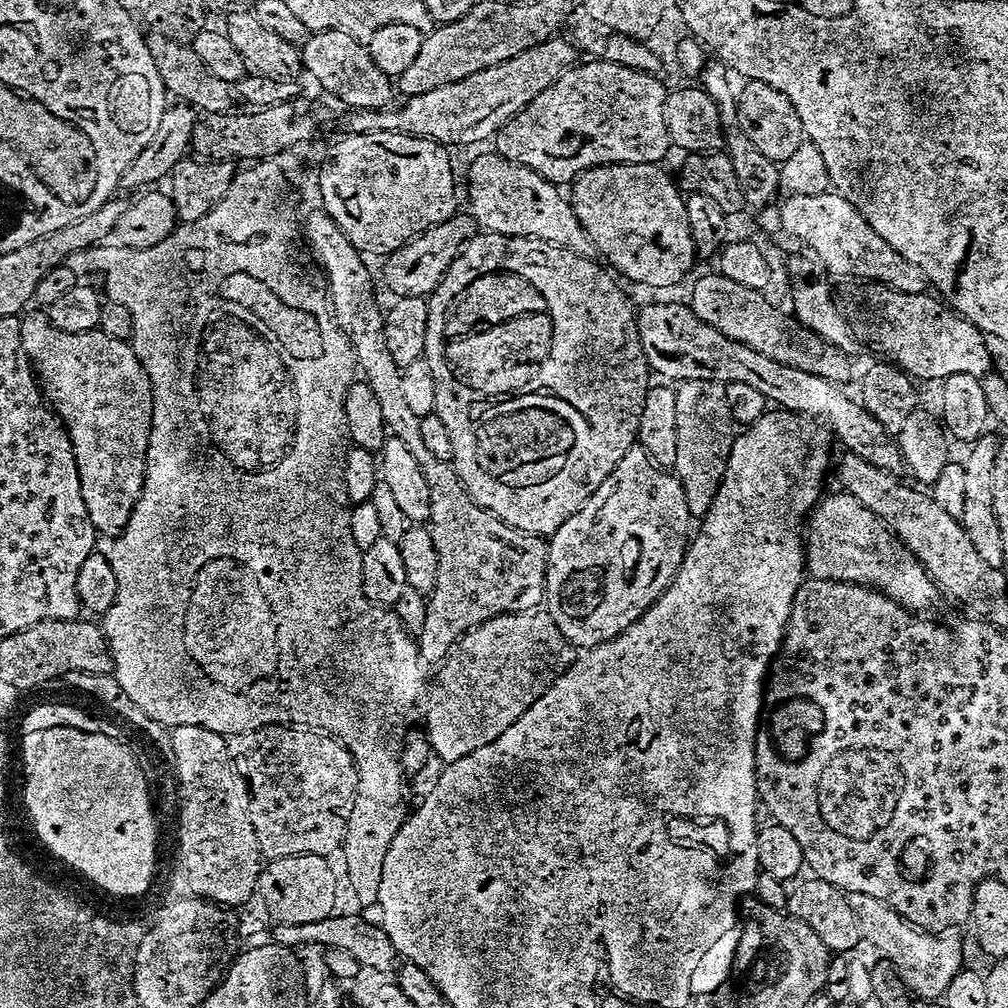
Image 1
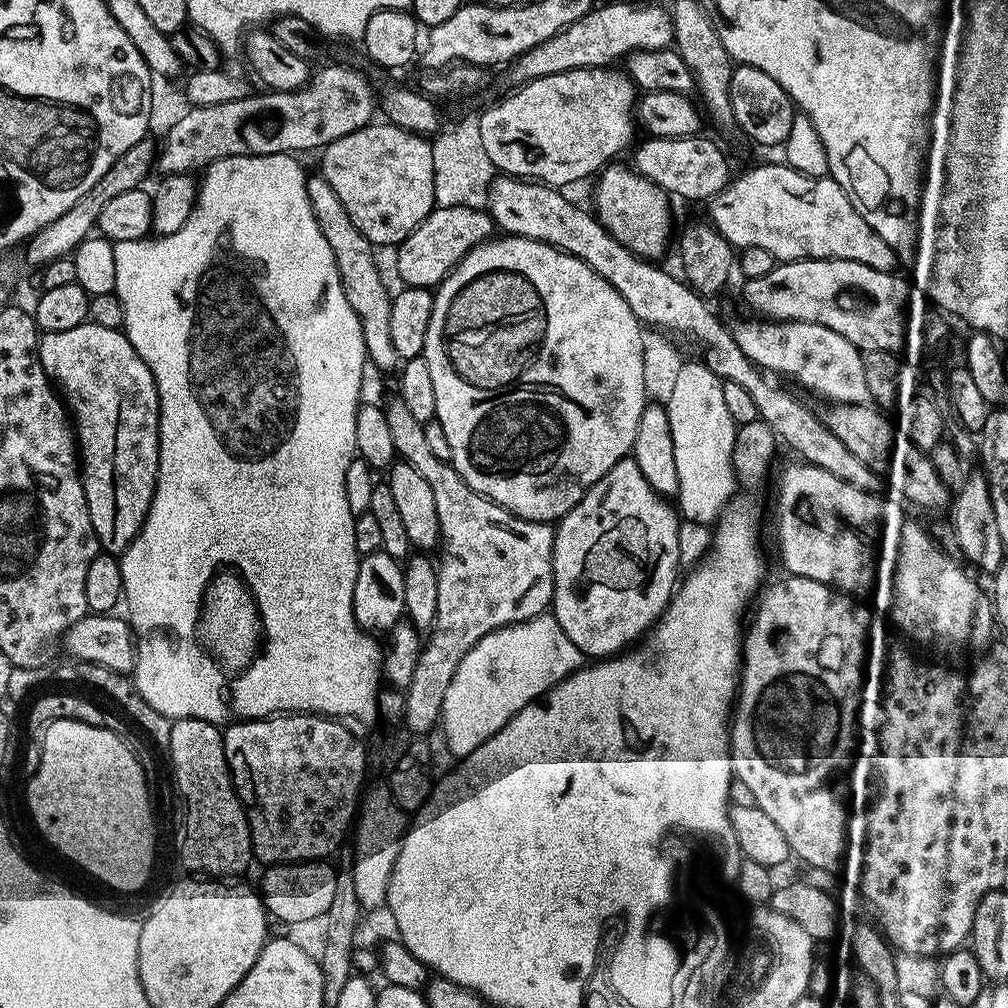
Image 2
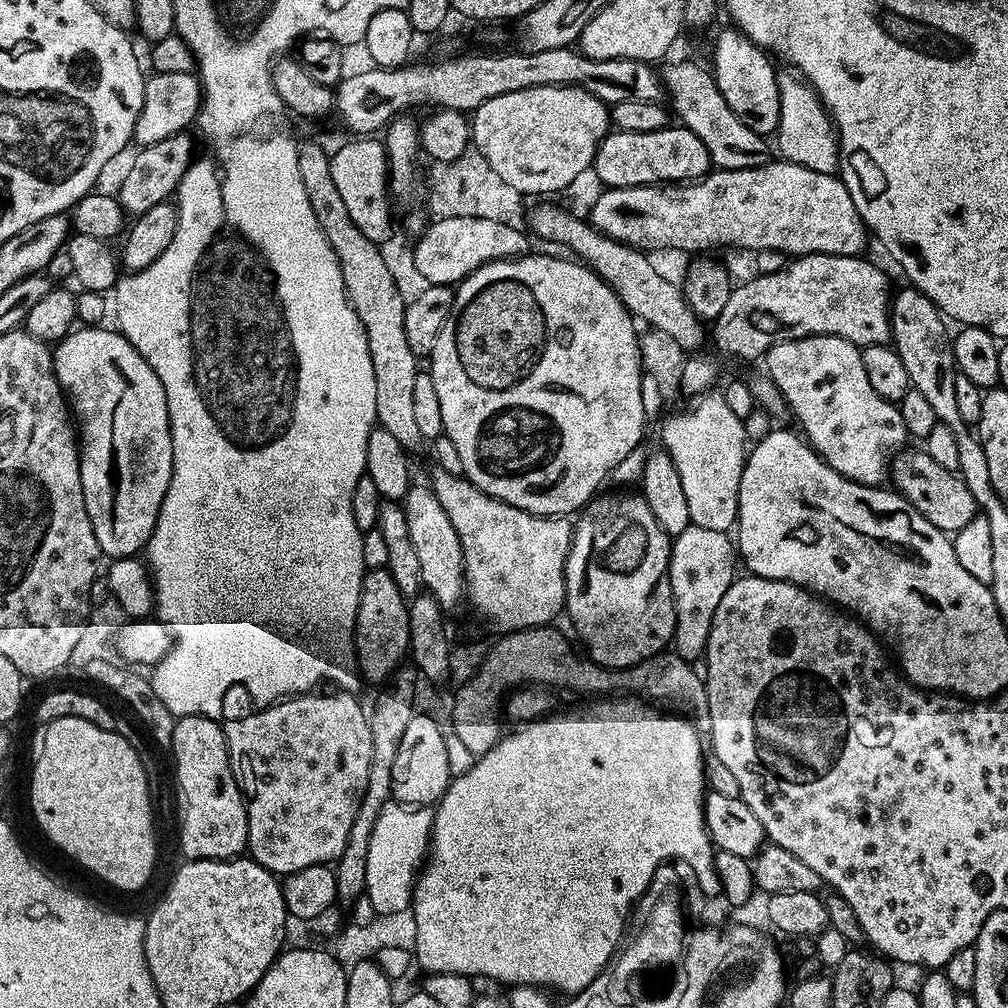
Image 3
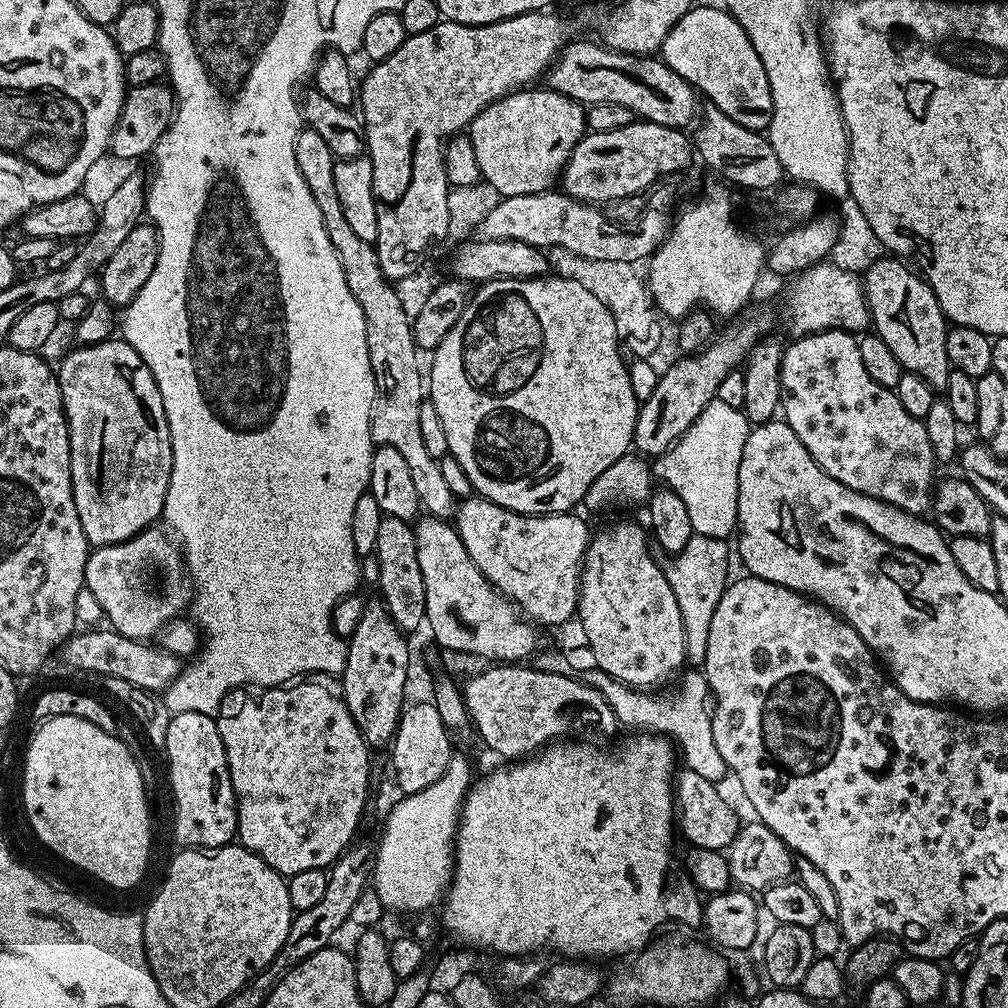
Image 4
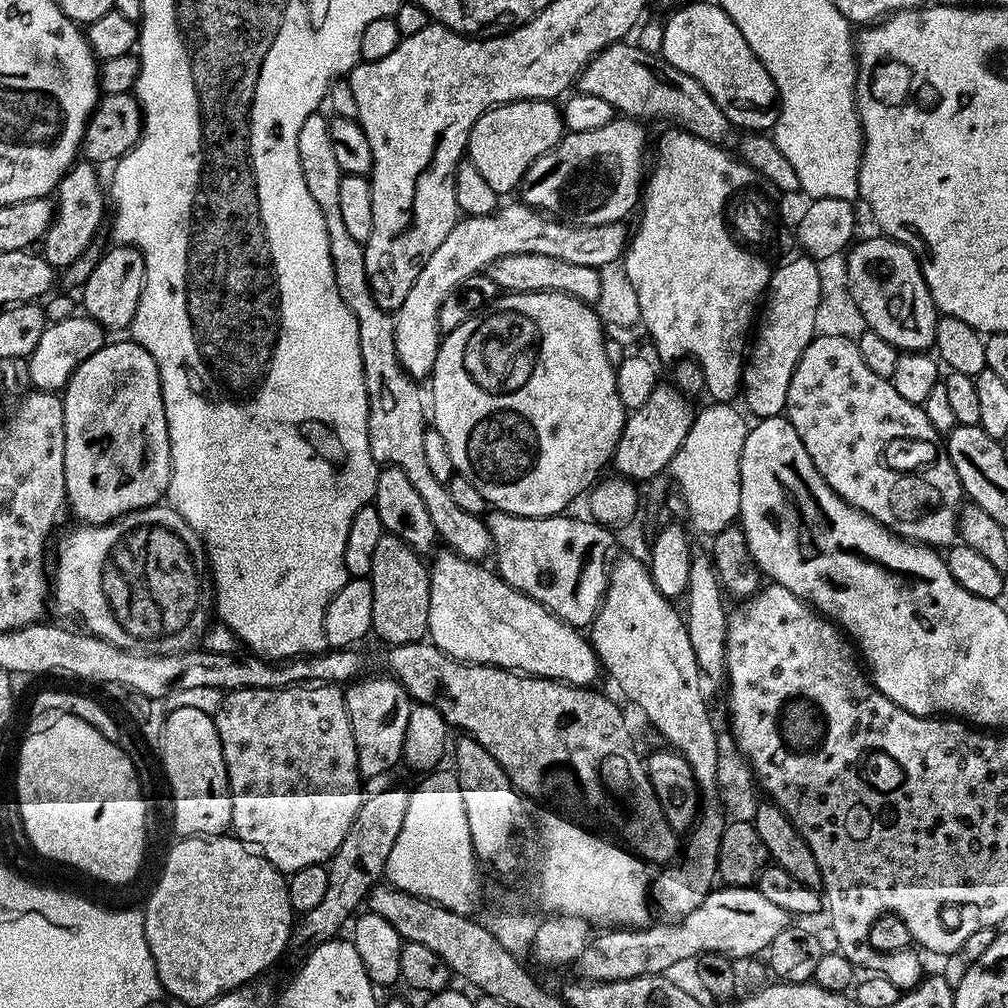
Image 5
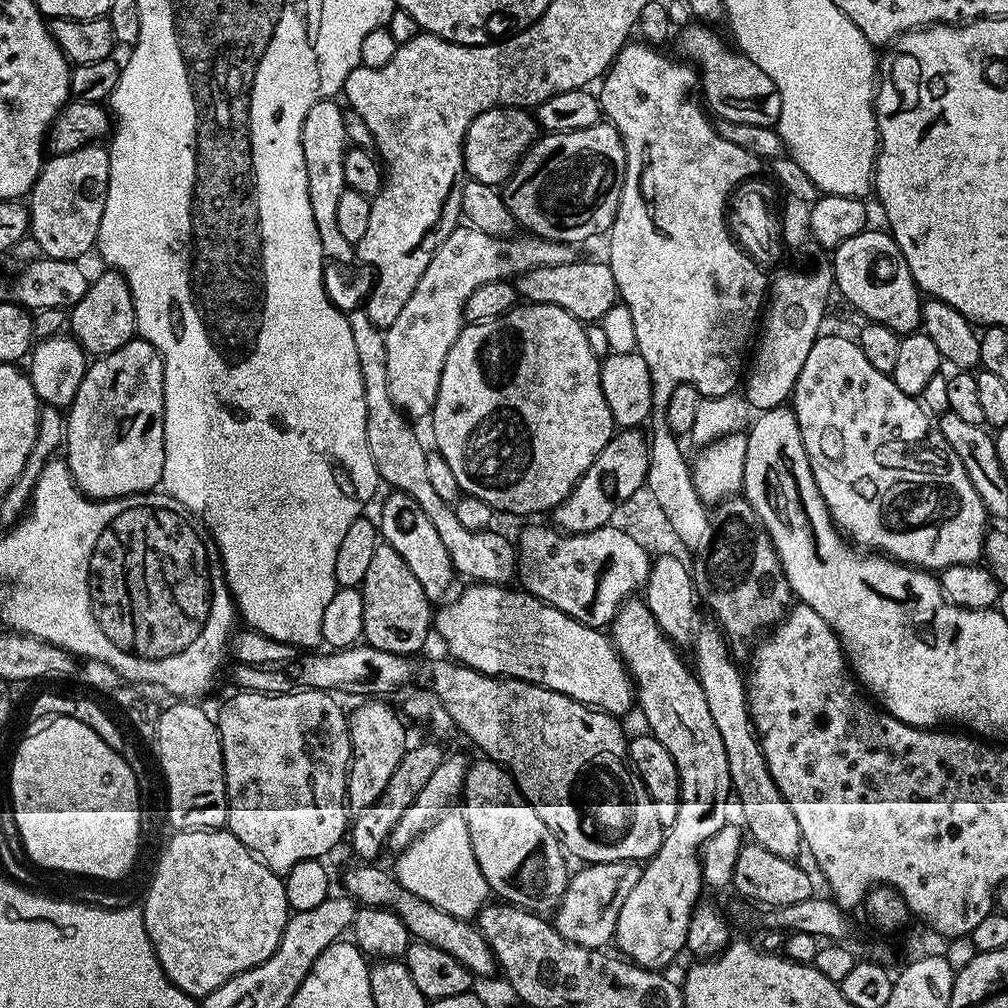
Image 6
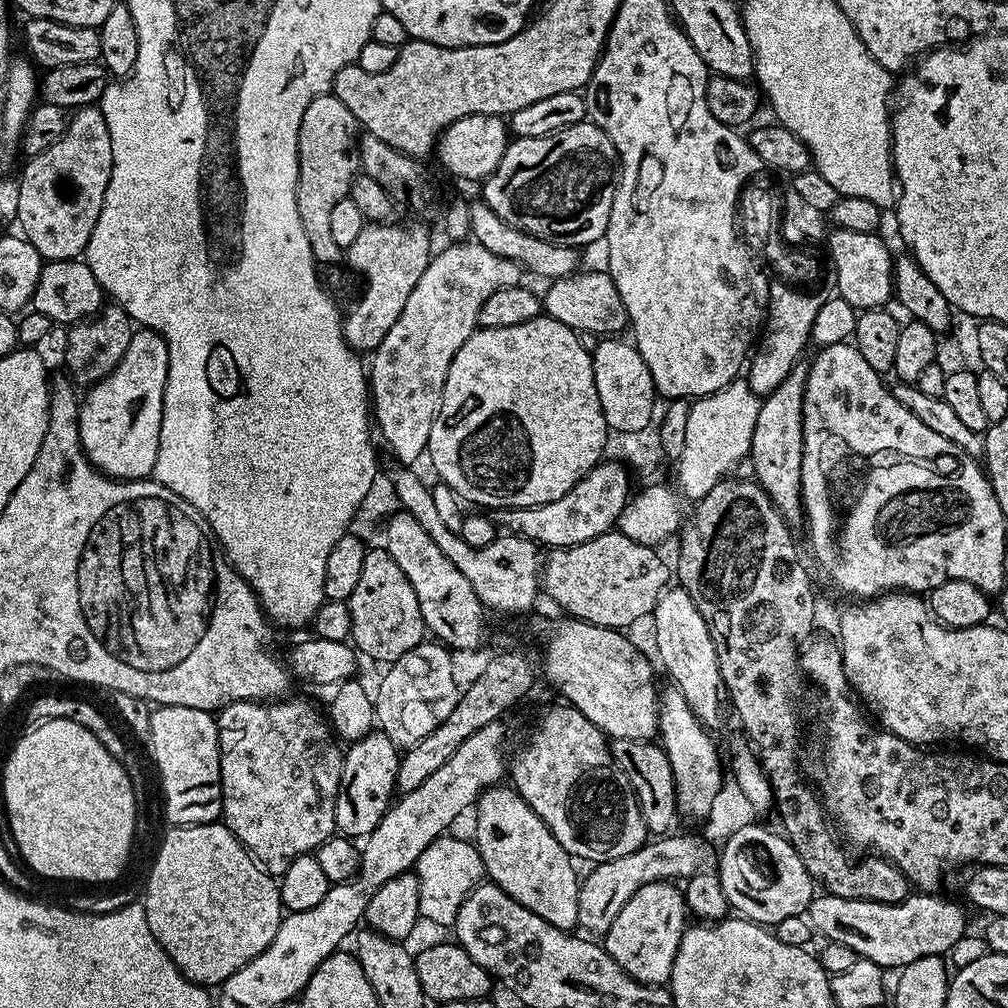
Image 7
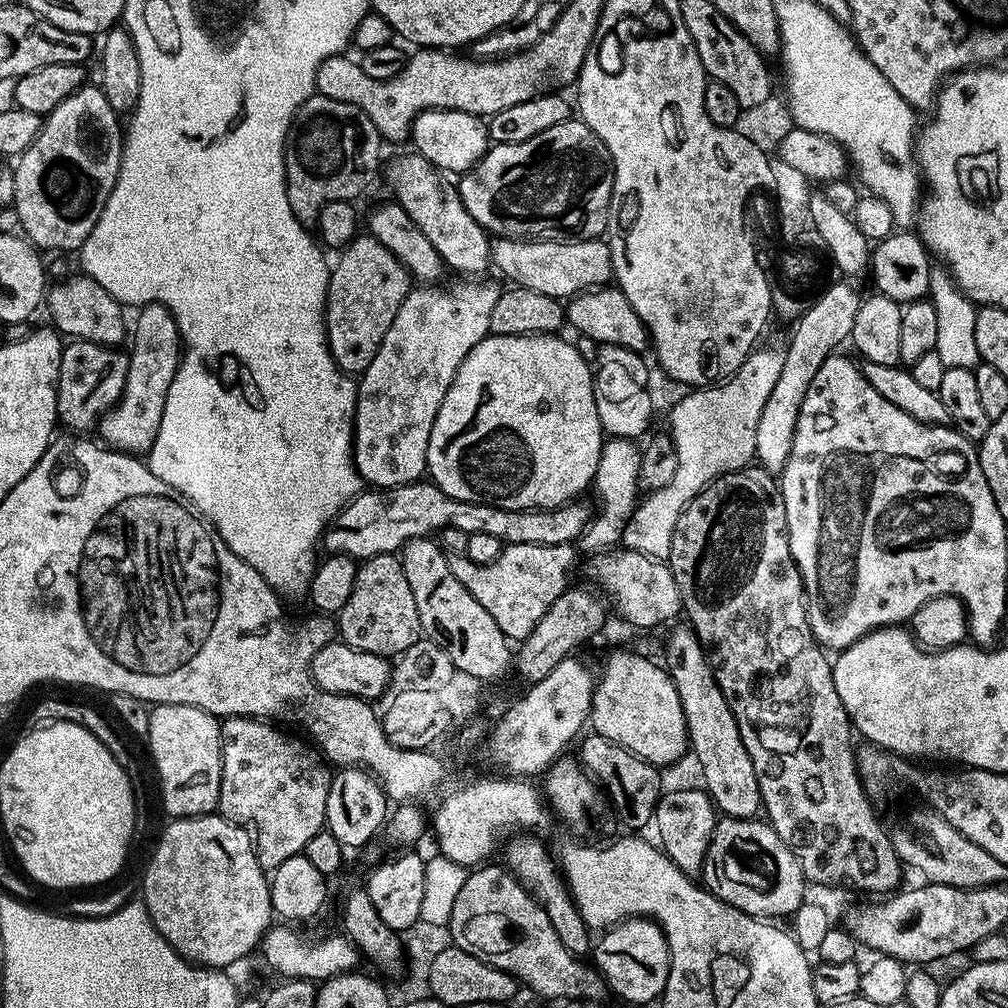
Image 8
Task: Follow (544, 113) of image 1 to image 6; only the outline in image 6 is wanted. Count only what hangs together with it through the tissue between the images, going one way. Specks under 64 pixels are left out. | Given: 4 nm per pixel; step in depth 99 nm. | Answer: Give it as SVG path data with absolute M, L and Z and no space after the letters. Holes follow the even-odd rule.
M491 108L466 130L464 139L464 171L471 179L497 186L512 175L512 169L519 164L525 152L532 147L538 136L538 124L531 111L523 108Z

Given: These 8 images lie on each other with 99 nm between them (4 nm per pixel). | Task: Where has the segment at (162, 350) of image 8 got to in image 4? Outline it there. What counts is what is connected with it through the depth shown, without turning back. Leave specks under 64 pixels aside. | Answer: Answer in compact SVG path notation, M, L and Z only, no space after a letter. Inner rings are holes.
M109 338L100 344L73 349L60 368L58 364L58 375L64 412L68 415L74 506L78 506L78 522L82 522L89 545L101 548L126 542L163 517L172 473L172 435L158 382L154 382L154 374L150 374L146 362L124 339Z

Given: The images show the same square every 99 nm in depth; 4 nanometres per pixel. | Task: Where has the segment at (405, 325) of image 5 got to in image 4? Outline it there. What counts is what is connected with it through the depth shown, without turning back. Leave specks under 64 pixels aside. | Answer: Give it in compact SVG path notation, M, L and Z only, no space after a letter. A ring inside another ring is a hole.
M657 183L651 191L602 205L583 204L560 190L506 196L489 207L478 232L485 240L526 242L545 250L561 247L582 258L621 261L636 266L639 260L644 262L651 257L668 237L668 229L672 226L672 203L676 196L664 184L667 183Z

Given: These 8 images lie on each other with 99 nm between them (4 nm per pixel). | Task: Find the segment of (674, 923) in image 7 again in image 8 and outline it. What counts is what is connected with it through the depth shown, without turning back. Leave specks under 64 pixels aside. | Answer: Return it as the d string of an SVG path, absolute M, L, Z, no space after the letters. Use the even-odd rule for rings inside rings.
M633 918L621 920L613 924L603 933L601 940L597 939L594 944L594 967L601 976L609 993L621 996L628 1004L648 1004L659 1001L664 994L664 987L670 974L670 954L668 953L668 938L659 924L651 918Z

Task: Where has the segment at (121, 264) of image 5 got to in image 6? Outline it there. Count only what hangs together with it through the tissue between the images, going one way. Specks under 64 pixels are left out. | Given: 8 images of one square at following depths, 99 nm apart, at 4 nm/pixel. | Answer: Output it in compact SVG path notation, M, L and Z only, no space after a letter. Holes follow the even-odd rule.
M104 270L97 280L95 277L89 283L84 297L71 309L70 332L85 353L92 358L110 354L137 339L134 298L122 273Z

